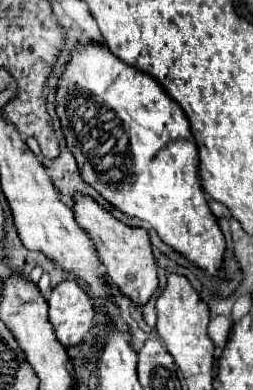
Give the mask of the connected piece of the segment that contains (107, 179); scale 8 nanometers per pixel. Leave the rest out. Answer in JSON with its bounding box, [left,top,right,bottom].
[57,46,225,276]

